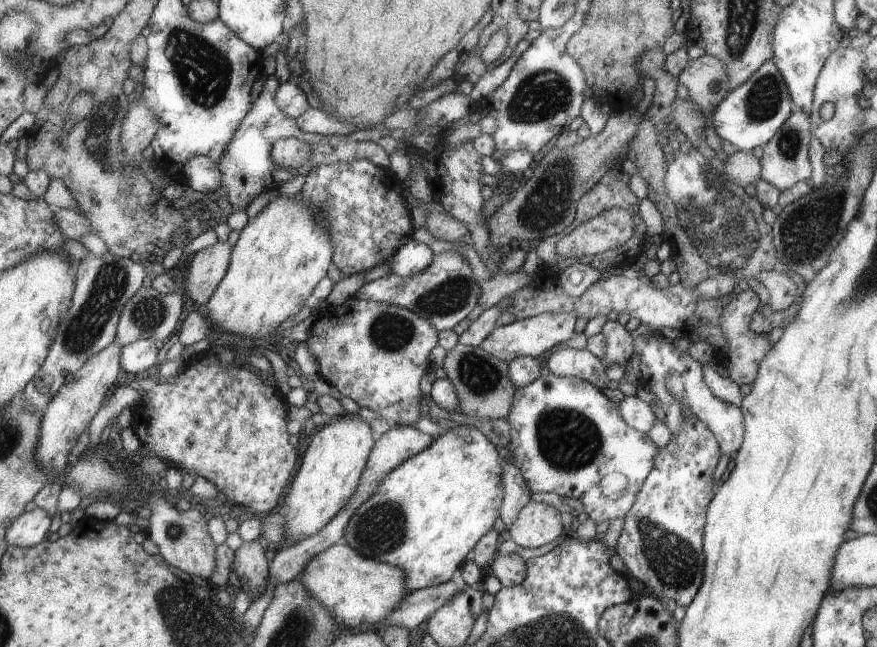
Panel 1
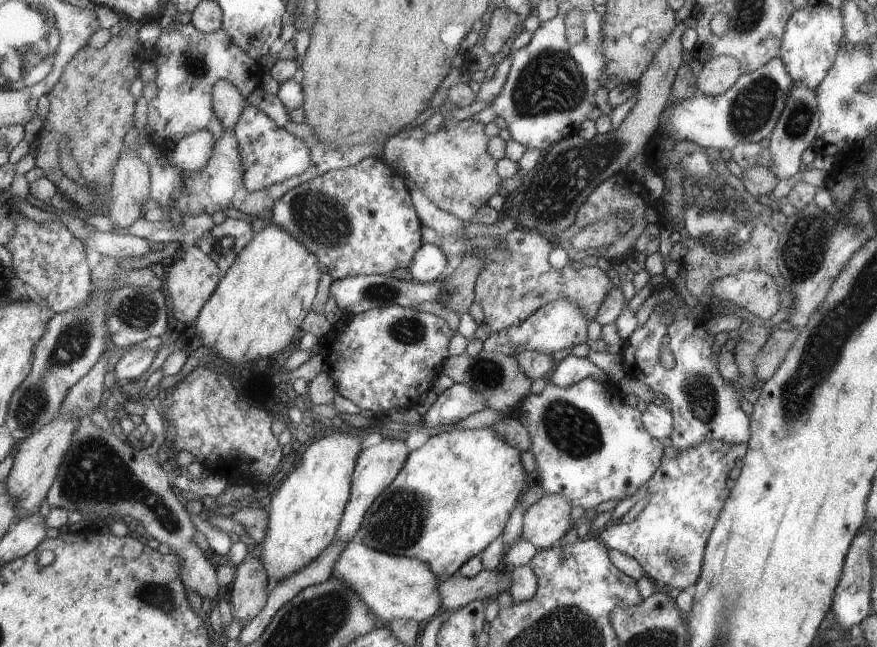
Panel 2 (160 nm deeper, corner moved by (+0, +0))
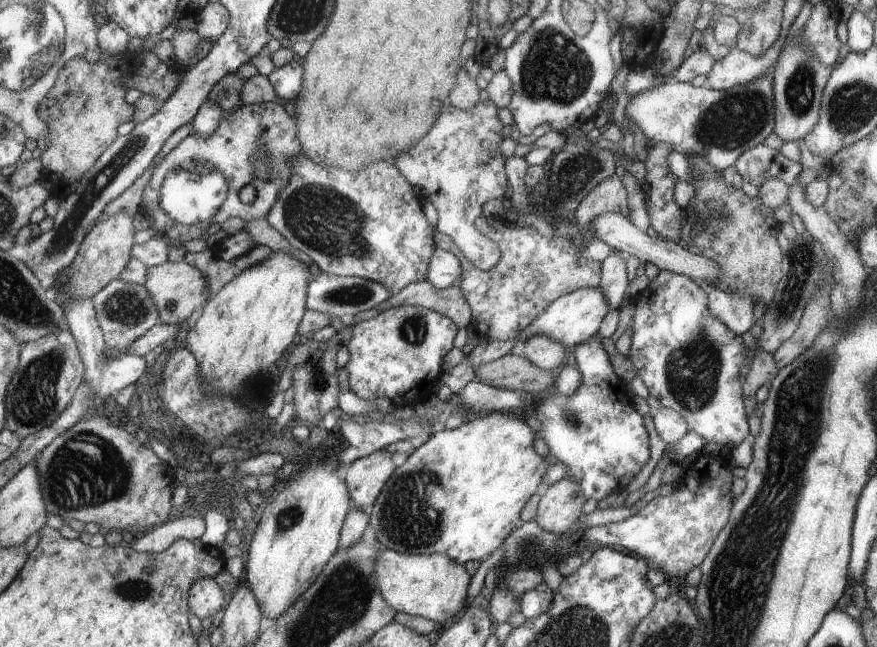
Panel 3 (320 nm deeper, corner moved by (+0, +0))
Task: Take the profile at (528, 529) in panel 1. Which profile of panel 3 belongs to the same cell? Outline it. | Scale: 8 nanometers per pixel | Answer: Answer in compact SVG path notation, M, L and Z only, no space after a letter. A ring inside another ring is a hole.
M564 477L547 487L540 495L537 514L533 520L538 521L547 531L555 532L558 536L564 535L566 530L570 530L578 522L578 518L582 514L582 506L586 502L581 484L571 481L570 477Z

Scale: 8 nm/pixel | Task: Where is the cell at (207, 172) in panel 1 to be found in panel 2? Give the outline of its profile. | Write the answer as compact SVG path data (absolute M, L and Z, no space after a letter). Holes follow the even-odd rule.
M209 130L191 132L176 143L165 162L179 168L182 175L200 172L210 160L215 142L216 138Z

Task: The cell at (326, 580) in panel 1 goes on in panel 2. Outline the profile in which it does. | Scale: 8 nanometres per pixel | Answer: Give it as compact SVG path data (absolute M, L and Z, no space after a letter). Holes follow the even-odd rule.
M348 542L333 568L333 576L348 583L367 604L380 625L395 619L430 622L443 611L439 586L442 582L424 559L376 550L364 543Z

